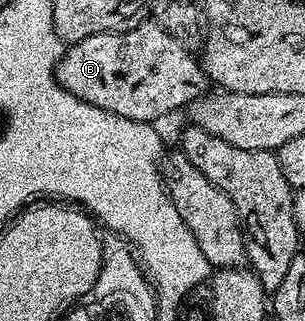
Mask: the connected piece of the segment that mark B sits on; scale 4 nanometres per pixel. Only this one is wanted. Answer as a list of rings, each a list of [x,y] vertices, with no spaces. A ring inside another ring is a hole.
[[[144,21],[131,31],[110,31],[97,33],[93,37],[85,37],[85,41],[70,44],[64,50],[63,57],[55,67],[55,80],[66,91],[73,93],[81,101],[93,105],[97,109],[105,109],[117,117],[125,117],[129,121],[154,124],[155,119],[167,115],[170,111],[182,112],[195,99],[200,99],[208,90],[209,80],[203,72],[200,60],[195,59],[190,50],[177,41],[177,37],[169,37],[160,23]]]

